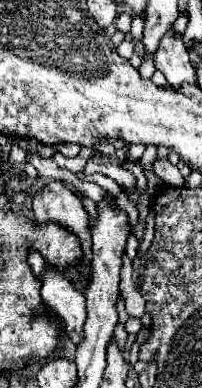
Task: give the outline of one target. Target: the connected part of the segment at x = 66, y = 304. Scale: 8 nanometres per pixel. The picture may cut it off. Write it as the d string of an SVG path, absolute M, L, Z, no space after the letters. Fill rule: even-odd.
M31 251L27 257L29 265L33 267L33 273L41 279L41 297L43 303L53 313L59 313L59 317L65 323L67 337L79 345L83 341L83 323L85 323L85 297L81 291L75 289L75 285L69 281L69 277L61 271L55 271L53 267L47 267L45 259Z

